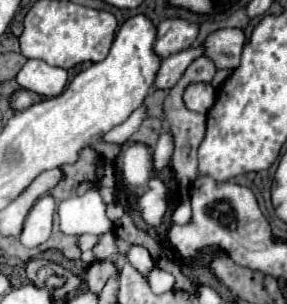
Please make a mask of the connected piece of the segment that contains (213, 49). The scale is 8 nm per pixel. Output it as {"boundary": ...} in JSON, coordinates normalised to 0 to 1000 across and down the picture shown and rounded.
{"boundary":[[[780,92],[732,112],[711,138],[725,151],[718,184],[746,197],[753,224],[822,224],[836,211],[836,178],[850,158],[857,118],[829,92]]]}

